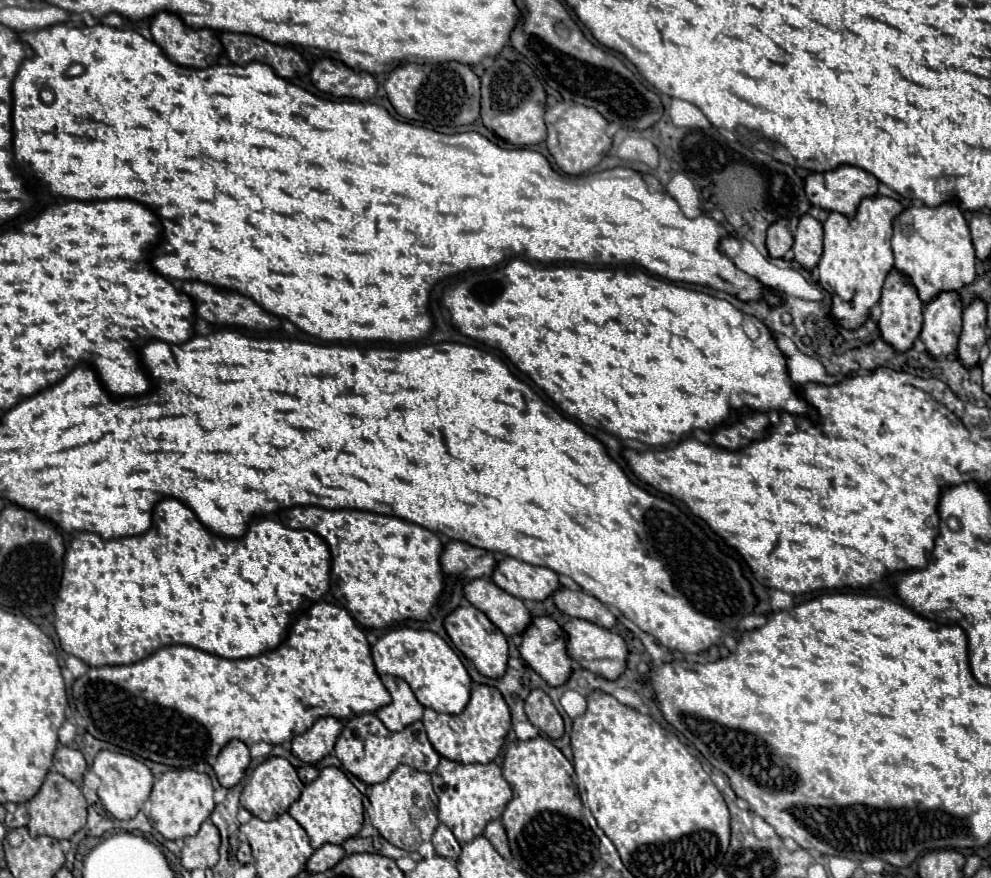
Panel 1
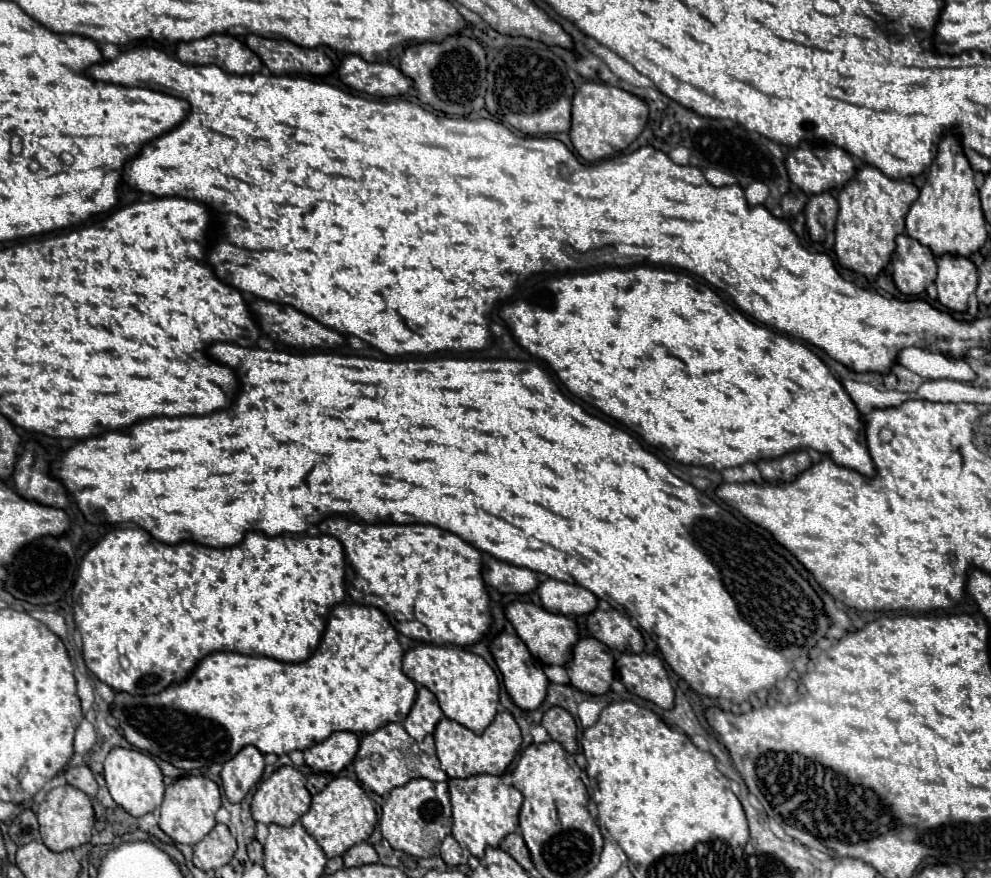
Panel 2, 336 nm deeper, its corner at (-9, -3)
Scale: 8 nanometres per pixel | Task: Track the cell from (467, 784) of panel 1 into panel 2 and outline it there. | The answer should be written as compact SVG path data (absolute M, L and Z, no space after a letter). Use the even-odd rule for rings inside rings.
M477 774L469 778L449 778L447 784L453 806L453 838L465 844L477 858L483 856L487 846L497 848L507 834L517 830L517 816L523 804L523 794L517 788L505 784L501 776Z

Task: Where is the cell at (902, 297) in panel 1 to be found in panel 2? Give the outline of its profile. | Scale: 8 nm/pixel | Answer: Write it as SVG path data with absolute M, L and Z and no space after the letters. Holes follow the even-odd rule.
M901 234L897 236L897 248L893 252L893 282L905 296L919 296L935 282L937 266L929 248L917 240Z

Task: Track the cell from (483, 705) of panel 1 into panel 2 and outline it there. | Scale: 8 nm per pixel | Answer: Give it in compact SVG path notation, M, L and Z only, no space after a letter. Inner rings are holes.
M507 710L499 712L495 720L481 734L475 734L473 730L449 718L441 718L433 736L435 736L435 746L437 746L437 758L449 778L469 778L475 774L501 776L521 746L520 728Z

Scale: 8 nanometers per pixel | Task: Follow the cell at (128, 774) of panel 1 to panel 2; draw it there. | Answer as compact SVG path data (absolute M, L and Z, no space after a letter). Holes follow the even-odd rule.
M113 748L107 754L103 768L105 768L105 782L113 800L119 806L123 806L131 816L145 816L155 808L159 808L163 800L165 784L161 770L151 756L132 748Z

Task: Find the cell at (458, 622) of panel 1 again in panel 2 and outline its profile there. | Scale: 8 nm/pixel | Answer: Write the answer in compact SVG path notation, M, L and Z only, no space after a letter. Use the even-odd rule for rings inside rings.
M501 632L497 634L491 644L489 644L491 656L495 658L495 664L503 676L503 684L507 694L511 696L511 700L521 708L521 710L535 710L539 708L539 704L543 702L545 694L547 694L547 676L543 674L543 664L537 662L531 652L527 650L527 646L521 642L519 636L509 634L509 632Z

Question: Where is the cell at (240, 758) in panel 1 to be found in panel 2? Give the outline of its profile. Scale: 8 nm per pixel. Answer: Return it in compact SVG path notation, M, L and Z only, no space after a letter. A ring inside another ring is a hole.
M245 746L237 756L223 764L223 790L231 802L241 802L245 794L259 782L265 768L263 754L255 746Z

